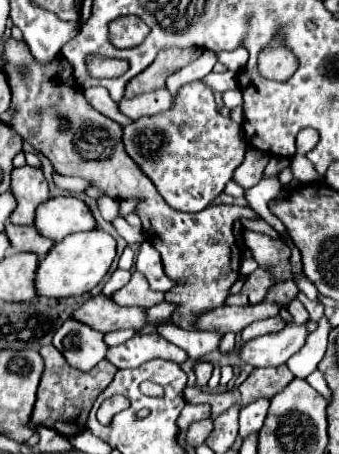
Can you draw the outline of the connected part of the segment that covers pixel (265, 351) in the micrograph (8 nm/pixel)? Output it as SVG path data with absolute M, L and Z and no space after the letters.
M287 325L285 329L245 341L239 349L239 359L253 367L277 367L295 355L307 337L305 325Z

